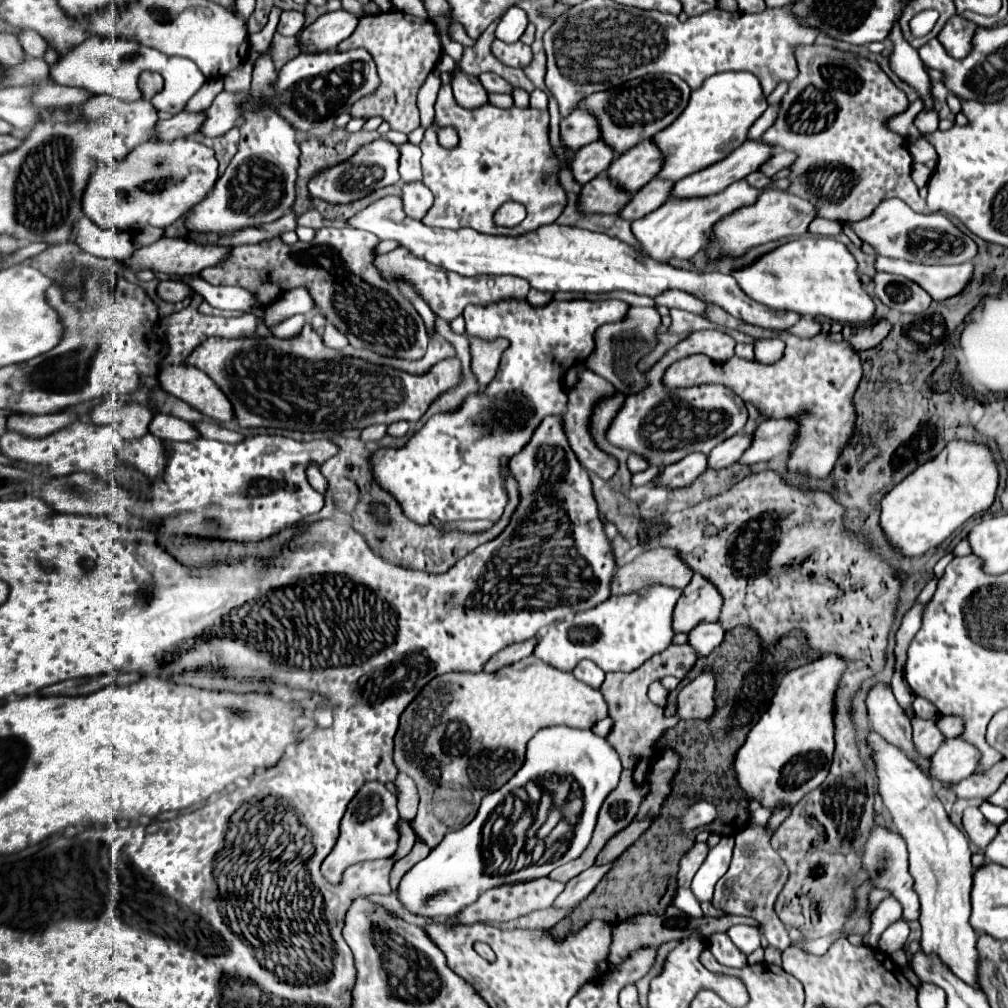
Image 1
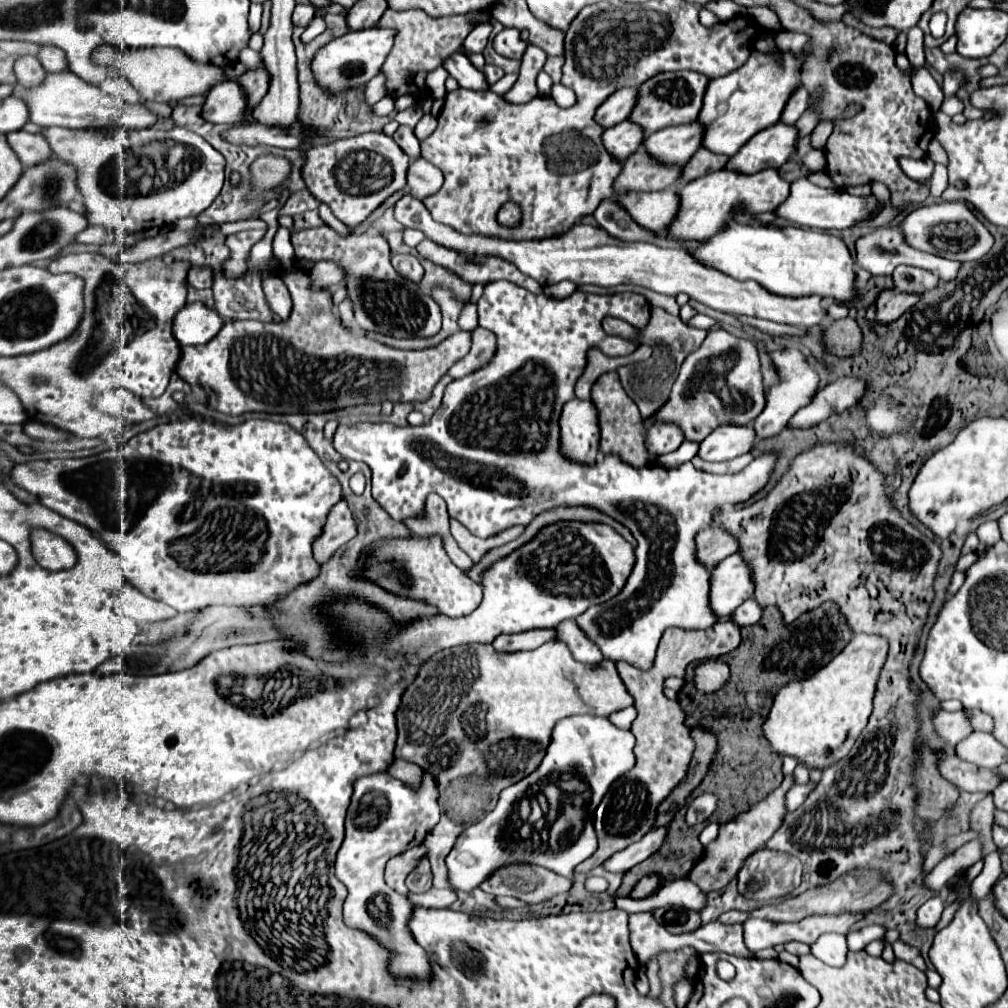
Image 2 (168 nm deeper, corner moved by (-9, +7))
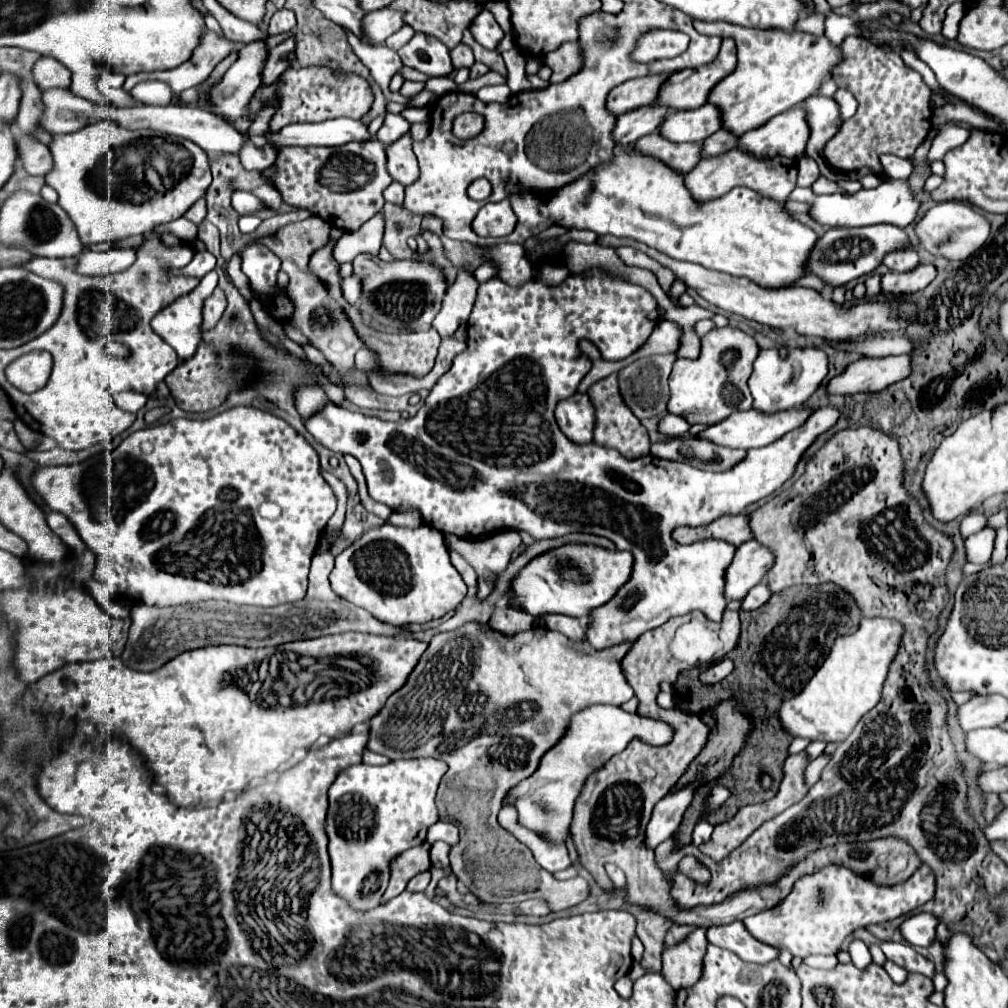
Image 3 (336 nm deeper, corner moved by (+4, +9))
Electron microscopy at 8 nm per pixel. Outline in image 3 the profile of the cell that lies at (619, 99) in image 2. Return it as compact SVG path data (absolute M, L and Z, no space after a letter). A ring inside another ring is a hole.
M658 73L658 75L636 77L618 85L608 95L608 109L616 115L622 115L626 111L654 103L654 99L658 99L658 87L662 87L662 83L668 77L670 77L668 73Z

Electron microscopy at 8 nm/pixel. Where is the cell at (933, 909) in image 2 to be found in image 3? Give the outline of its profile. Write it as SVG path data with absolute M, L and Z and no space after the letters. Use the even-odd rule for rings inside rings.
M918 913L902 923L902 935L912 945L930 947L936 941L936 925L938 921L934 919L934 915Z

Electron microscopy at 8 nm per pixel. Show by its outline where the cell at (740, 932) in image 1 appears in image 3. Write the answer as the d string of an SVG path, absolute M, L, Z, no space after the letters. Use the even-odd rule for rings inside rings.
M828 865L814 875L800 877L794 883L790 895L786 895L786 899L778 903L778 907L746 917L744 923L756 939L770 943L772 947L788 949L792 955L834 955L840 943L856 929L868 927L872 923L894 921L932 899L934 871L928 865L920 865L908 881L894 887L878 887L872 879L856 875L846 867ZM822 905L824 909L820 909ZM800 907L812 907L812 911L800 911Z

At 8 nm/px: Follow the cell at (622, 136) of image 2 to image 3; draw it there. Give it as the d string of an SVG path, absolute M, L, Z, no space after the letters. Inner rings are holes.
M658 103L638 107L630 113L622 113L614 129L614 139L622 145L636 143L640 137L658 131L666 113L668 113L668 107L658 107Z

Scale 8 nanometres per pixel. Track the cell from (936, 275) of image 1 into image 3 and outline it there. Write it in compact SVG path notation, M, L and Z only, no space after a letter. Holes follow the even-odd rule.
M870 225L870 227L834 227L828 229L812 247L810 259L806 261L806 273L820 277L826 287L840 287L862 275L872 273L884 259L886 253L910 247L908 235L894 225Z

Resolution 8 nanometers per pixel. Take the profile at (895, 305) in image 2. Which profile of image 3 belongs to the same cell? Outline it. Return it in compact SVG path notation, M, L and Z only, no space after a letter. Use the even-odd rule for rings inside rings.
M932 263L918 265L914 271L906 273L886 273L882 275L882 291L884 293L916 293L926 289L936 275L936 267Z

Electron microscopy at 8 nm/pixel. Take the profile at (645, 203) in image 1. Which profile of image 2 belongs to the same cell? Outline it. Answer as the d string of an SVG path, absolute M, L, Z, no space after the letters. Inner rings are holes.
M699 149L695 153L695 157L691 157L691 161L687 165L681 167L681 175L679 175L679 183L687 185L689 181L695 181L697 177L703 177L707 173L713 173L713 171L719 171L725 167L729 157L723 157L723 155L717 155L717 153L711 153L707 149Z

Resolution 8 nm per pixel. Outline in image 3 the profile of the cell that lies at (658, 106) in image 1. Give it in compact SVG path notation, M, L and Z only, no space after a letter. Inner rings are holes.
M724 39L714 63L672 73L672 77L660 89L658 103L668 105L670 109L696 109L708 101L714 85L730 75L734 69L736 47L732 45L732 39Z

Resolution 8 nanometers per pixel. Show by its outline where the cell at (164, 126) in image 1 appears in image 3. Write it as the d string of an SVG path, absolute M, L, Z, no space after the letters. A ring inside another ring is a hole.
M266 41L250 43L244 49L240 49L236 63L224 73L220 83L216 83L214 91L210 93L212 103L214 103L214 113L226 115L228 119L232 119L234 127L241 133L246 133L250 127L246 111L248 111L248 103L254 97L256 89L262 85L262 67L266 67L266 51L268 51Z

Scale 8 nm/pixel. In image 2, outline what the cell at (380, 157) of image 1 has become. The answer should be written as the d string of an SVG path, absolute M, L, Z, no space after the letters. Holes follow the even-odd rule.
M363 133L349 139L339 139L331 143L315 143L305 151L307 165L303 169L303 179L307 189L323 203L327 203L333 215L345 225L359 225L381 201L405 187L405 175L409 169L409 157L403 149L385 133Z

